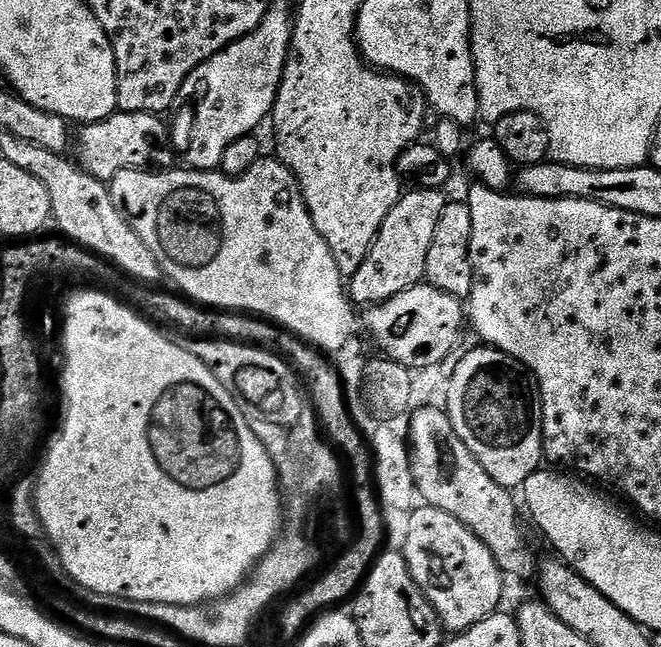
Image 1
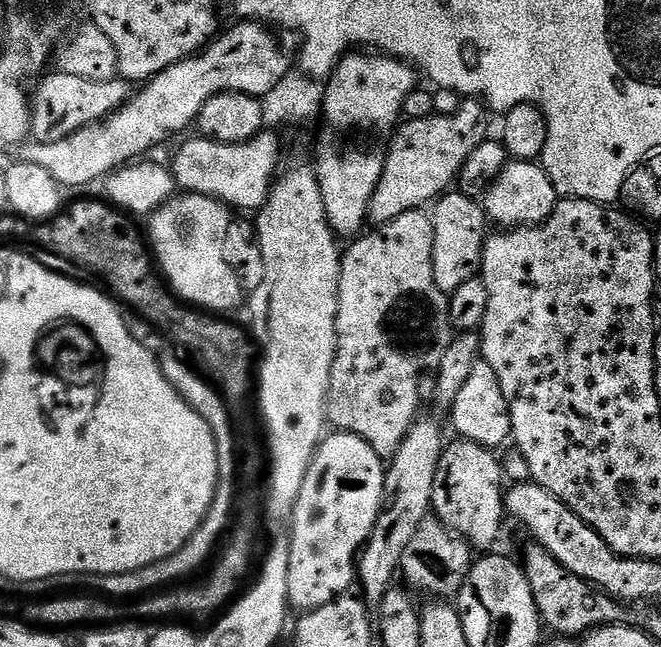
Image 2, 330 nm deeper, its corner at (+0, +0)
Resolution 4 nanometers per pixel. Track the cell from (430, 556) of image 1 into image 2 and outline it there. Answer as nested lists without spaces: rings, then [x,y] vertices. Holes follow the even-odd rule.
[[[462,439],[455,443],[449,443],[440,455],[431,511],[450,531],[467,540],[477,553],[484,554],[495,549],[492,547],[500,536],[500,523],[506,520],[506,492],[503,487],[500,489],[500,483],[506,480],[504,466],[501,457],[491,448]]]

